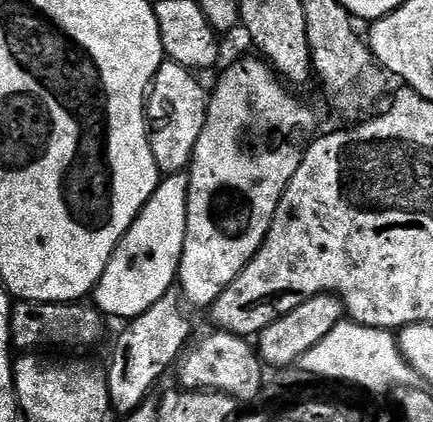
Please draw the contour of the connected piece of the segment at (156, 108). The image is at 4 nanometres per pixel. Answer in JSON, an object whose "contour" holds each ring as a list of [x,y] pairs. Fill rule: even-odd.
{"contour":[[[166,59],[152,80],[146,98],[146,116],[150,126],[148,138],[154,163],[161,174],[184,173],[192,163],[194,147],[198,147],[198,135],[202,135],[204,130],[210,93],[196,77],[199,76],[193,70]]]}

